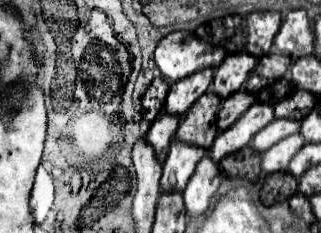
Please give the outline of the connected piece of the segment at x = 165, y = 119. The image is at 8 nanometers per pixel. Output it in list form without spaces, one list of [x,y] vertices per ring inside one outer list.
[[[159,114],[157,120],[151,124],[147,136],[145,136],[145,140],[153,146],[155,156],[157,156],[157,160],[161,164],[167,158],[167,152],[169,152],[169,146],[173,142],[177,126],[179,126],[179,120],[175,120],[175,116],[163,116],[163,114]]]

